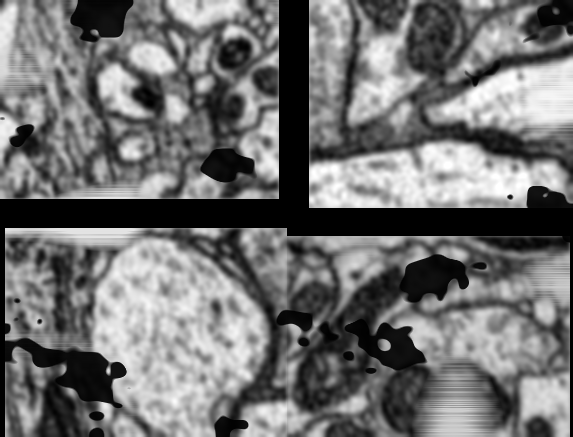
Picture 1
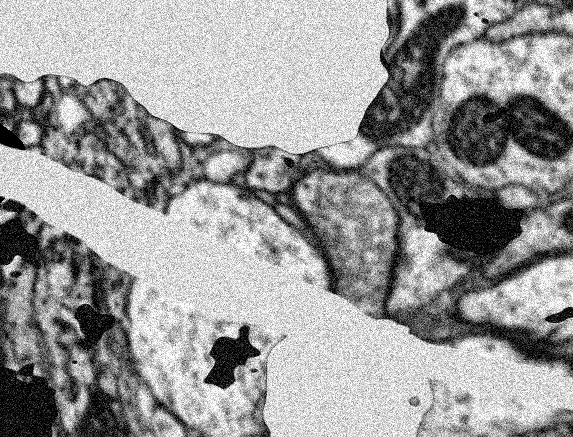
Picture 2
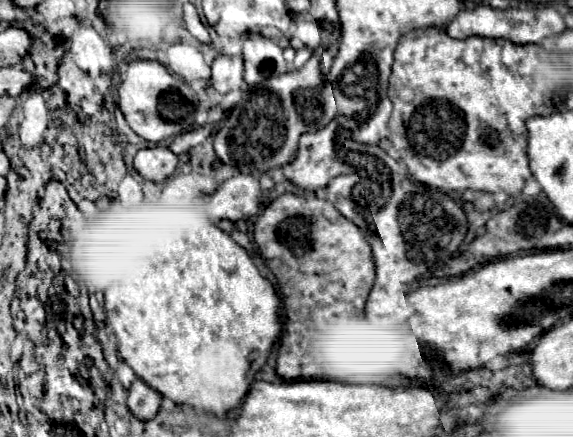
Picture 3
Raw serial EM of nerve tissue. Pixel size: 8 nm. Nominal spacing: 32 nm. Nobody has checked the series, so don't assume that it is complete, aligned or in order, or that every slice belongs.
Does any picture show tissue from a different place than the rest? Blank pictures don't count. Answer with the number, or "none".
none

